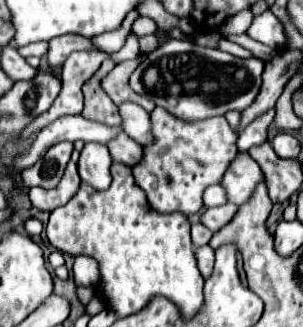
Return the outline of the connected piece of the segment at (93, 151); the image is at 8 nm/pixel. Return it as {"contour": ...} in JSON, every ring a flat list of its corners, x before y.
{"contour":[[85,144,85,148,81,150,81,158,79,158,81,180,89,182,97,190,109,188,109,182,111,182,109,166,111,166,111,162,113,160,111,160,111,154,109,154,107,146]]}

